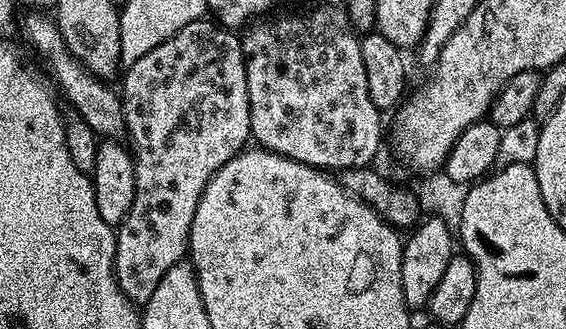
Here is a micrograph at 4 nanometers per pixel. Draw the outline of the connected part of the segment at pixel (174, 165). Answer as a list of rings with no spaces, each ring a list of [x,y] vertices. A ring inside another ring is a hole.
[[[204,17],[197,21],[189,21],[185,29],[177,29],[173,37],[161,41],[157,49],[149,49],[145,57],[130,64],[126,68],[127,76],[123,79],[123,95],[121,91],[121,102],[123,105],[123,121],[126,132],[130,135],[130,146],[133,148],[133,158],[136,165],[135,173],[135,196],[133,205],[129,205],[129,213],[123,218],[123,222],[118,224],[115,231],[115,280],[119,282],[119,287],[131,298],[132,303],[142,305],[153,297],[153,289],[157,289],[165,273],[173,269],[173,265],[184,262],[189,251],[189,240],[191,237],[191,226],[193,225],[193,213],[197,213],[199,199],[203,196],[203,190],[207,188],[207,183],[212,175],[238,155],[240,151],[248,146],[251,139],[251,126],[249,125],[249,89],[247,88],[247,59],[243,56],[243,44],[240,36],[232,28],[224,27],[218,21],[212,21]]]

